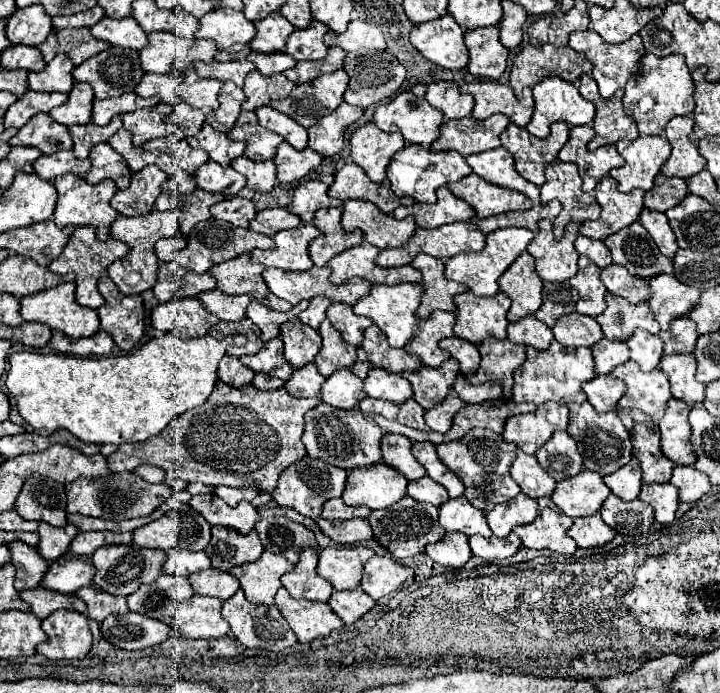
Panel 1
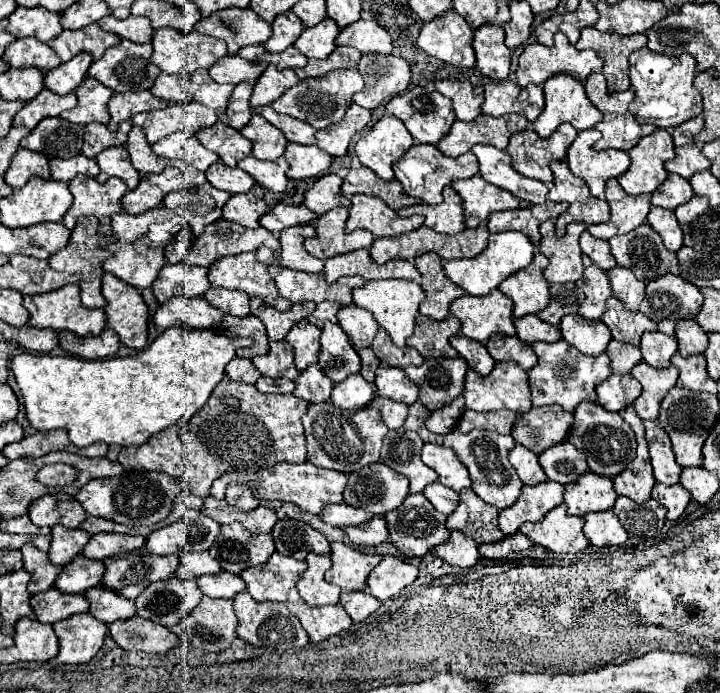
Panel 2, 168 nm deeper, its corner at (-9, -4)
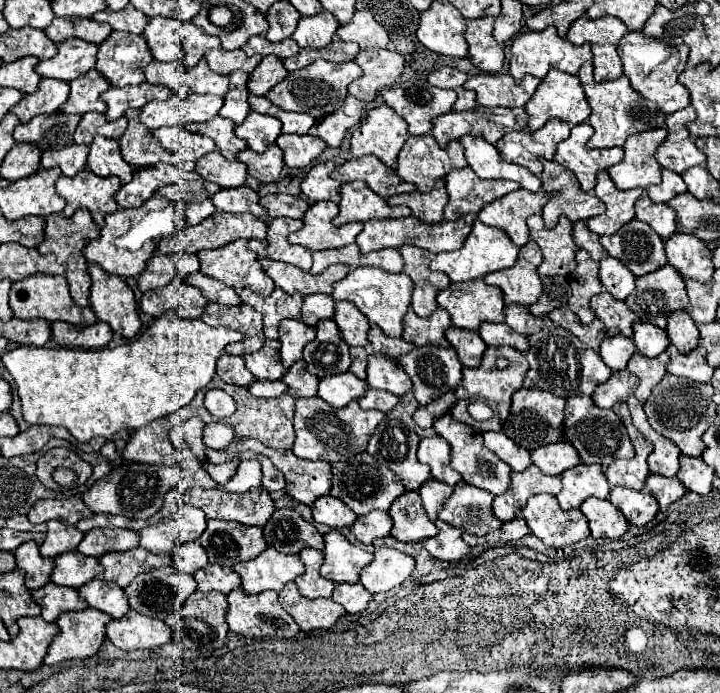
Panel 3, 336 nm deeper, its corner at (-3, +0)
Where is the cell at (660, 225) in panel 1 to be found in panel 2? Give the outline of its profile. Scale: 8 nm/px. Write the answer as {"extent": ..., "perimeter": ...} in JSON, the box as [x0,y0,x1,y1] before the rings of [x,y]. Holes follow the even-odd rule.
{"extent":[648,207,682,253],"perimeter":[[[652,207],[648,213],[648,223],[662,237],[668,251],[676,253],[682,247],[682,229],[676,221],[674,211],[668,211],[662,207]]]}

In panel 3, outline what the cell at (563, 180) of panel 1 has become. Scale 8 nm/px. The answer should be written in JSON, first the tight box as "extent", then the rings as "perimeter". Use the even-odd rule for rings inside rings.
{"extent":[542,161,604,229],"perimeter":[[[542,161],[542,165],[542,189],[552,195],[548,205],[542,209],[546,227],[552,229],[558,223],[560,215],[566,215],[574,223],[604,213],[602,201],[594,193],[582,191],[572,171],[566,171],[556,161]]]}

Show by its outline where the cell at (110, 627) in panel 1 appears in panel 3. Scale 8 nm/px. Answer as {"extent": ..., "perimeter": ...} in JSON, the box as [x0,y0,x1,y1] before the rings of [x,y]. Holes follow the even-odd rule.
{"extent":[106,611,170,651],"perimeter":[[[128,611],[122,619],[112,619],[106,625],[108,639],[122,651],[154,649],[170,641],[170,627],[160,619],[150,619]]]}

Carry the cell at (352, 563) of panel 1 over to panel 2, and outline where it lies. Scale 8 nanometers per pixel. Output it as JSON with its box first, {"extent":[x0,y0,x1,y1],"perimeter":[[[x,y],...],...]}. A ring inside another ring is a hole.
{"extent":[326,543,382,591],"perimeter":[[[344,543],[330,545],[332,567],[326,571],[326,581],[338,585],[342,591],[364,591],[366,577],[382,561],[378,553],[362,553]]]}

